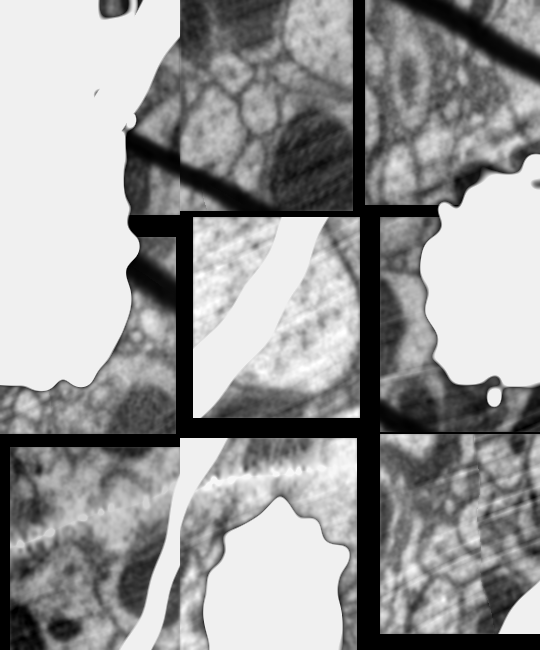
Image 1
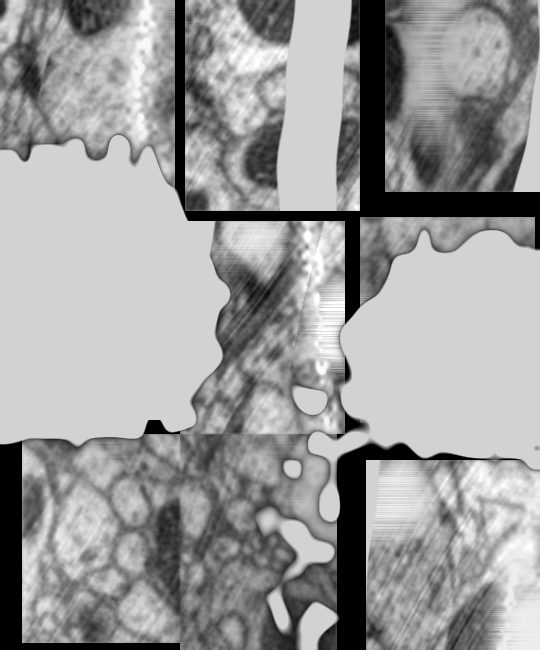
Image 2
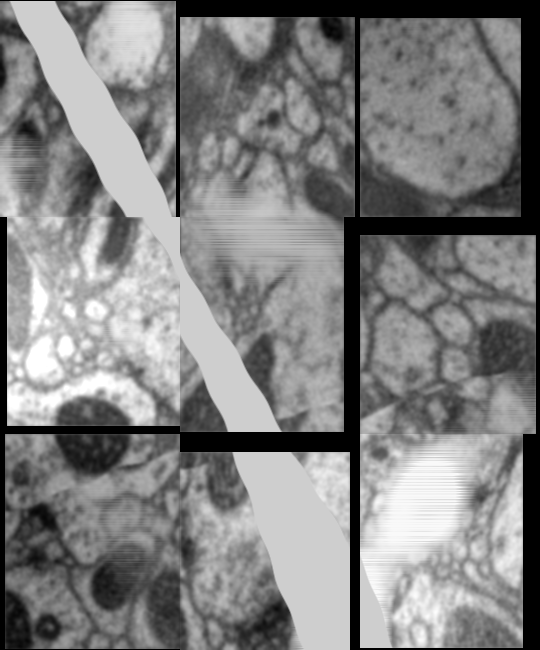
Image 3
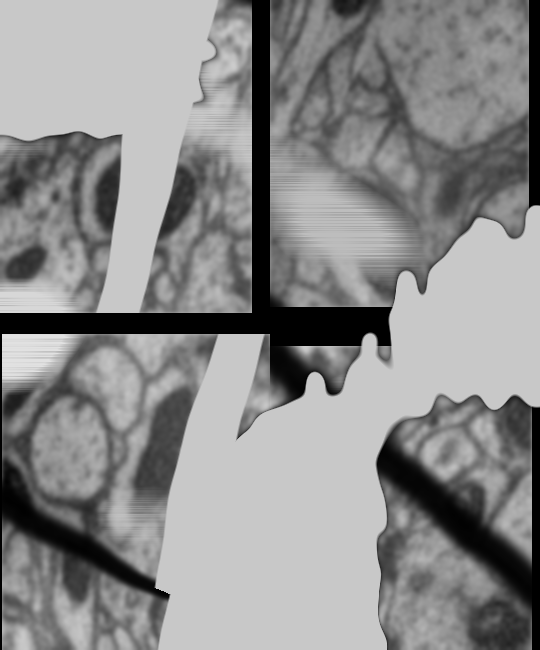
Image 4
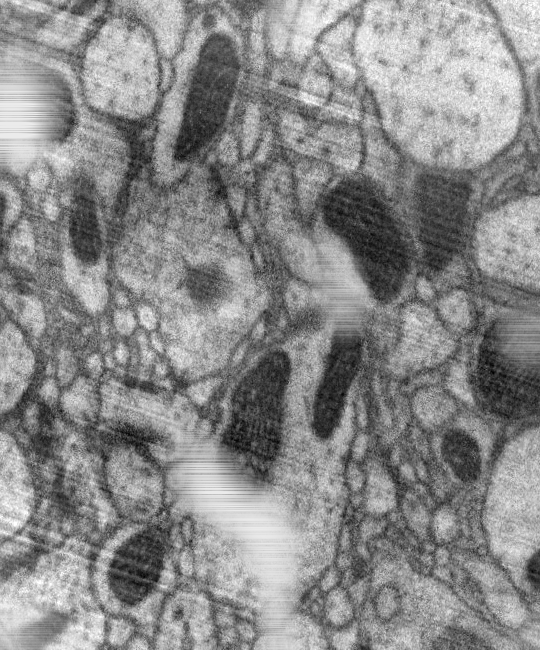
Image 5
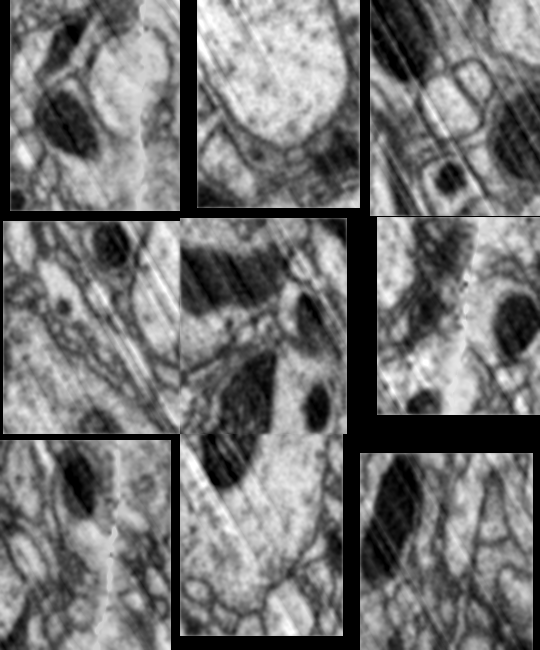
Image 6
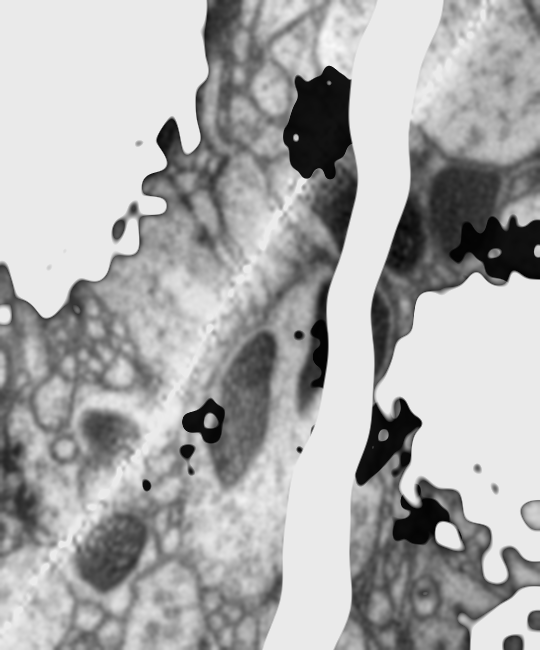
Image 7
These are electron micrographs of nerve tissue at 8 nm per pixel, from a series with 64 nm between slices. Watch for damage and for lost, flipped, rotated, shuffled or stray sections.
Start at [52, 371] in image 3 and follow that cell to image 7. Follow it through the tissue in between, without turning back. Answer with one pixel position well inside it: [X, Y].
[51, 401]

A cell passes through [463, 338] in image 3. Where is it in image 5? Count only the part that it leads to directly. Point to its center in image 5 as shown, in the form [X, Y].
[453, 307]

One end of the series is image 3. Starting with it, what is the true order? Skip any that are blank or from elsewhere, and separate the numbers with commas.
3, 2, 1, 7, 5, 4, 6

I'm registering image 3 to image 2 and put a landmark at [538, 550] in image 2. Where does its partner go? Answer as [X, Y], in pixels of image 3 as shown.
[320, 323]

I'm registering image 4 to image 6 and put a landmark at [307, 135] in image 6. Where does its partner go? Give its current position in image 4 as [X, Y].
[483, 135]

